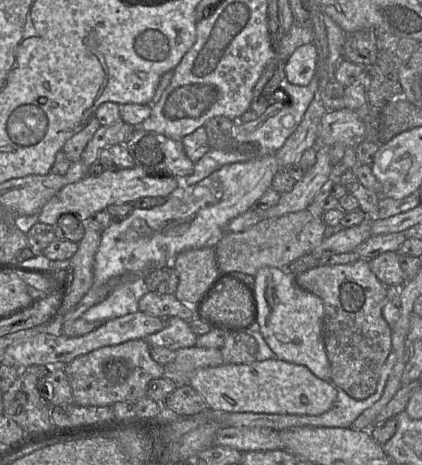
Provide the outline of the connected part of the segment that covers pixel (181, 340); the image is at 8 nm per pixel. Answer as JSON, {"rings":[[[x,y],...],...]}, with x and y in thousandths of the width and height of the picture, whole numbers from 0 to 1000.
{"rings":[[[424,682],[391,686],[391,703],[344,725],[355,746],[379,744],[405,753],[462,744],[467,720],[453,710],[448,692]]]}

